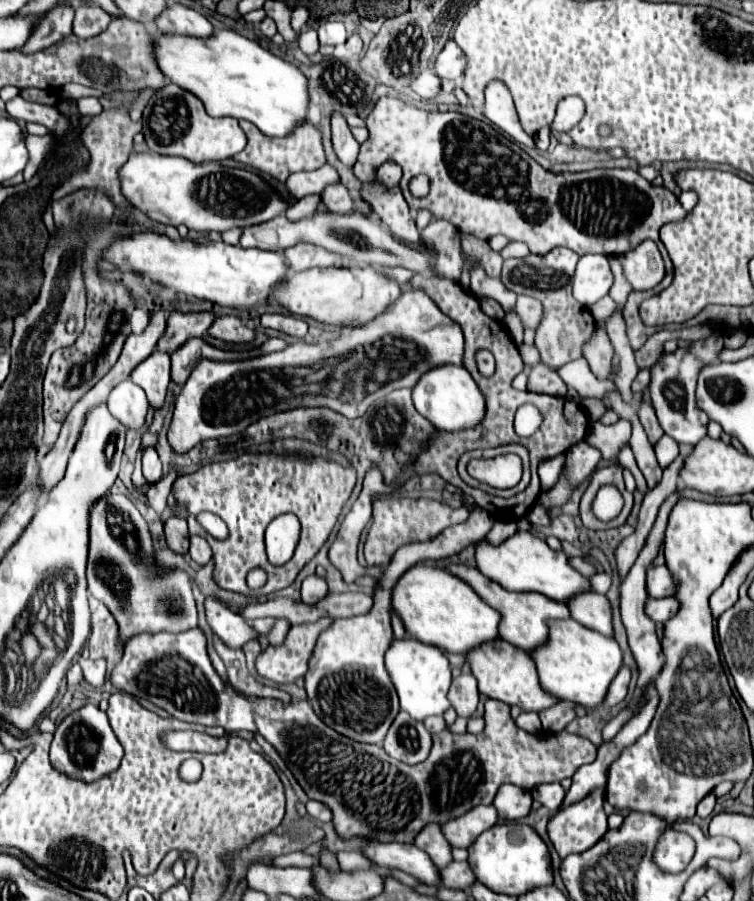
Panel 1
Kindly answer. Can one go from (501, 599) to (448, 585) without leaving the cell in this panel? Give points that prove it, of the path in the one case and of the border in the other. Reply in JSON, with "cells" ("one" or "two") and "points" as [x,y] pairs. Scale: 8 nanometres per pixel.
{"cells":"two","points":[[446,569],[463,582],[466,582],[483,599],[483,602],[486,602],[500,612],[499,637]]}

